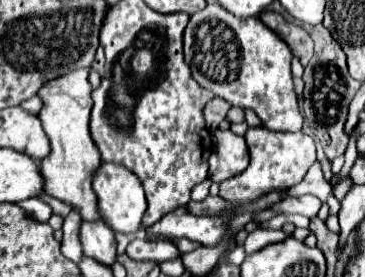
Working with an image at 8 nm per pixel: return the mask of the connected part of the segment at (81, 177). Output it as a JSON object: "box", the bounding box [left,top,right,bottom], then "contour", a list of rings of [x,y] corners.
{"box":[39,69,103,221],"contour":[[[89,69],[85,71],[71,71],[69,75],[47,83],[39,97],[43,99],[45,107],[39,113],[39,119],[45,127],[45,133],[51,141],[49,157],[41,159],[41,173],[45,175],[45,193],[71,205],[83,221],[103,221],[101,211],[97,207],[97,195],[91,189],[91,179],[97,167],[101,165],[99,151],[89,135],[89,113],[93,107],[91,101],[91,83],[87,81]]]}

